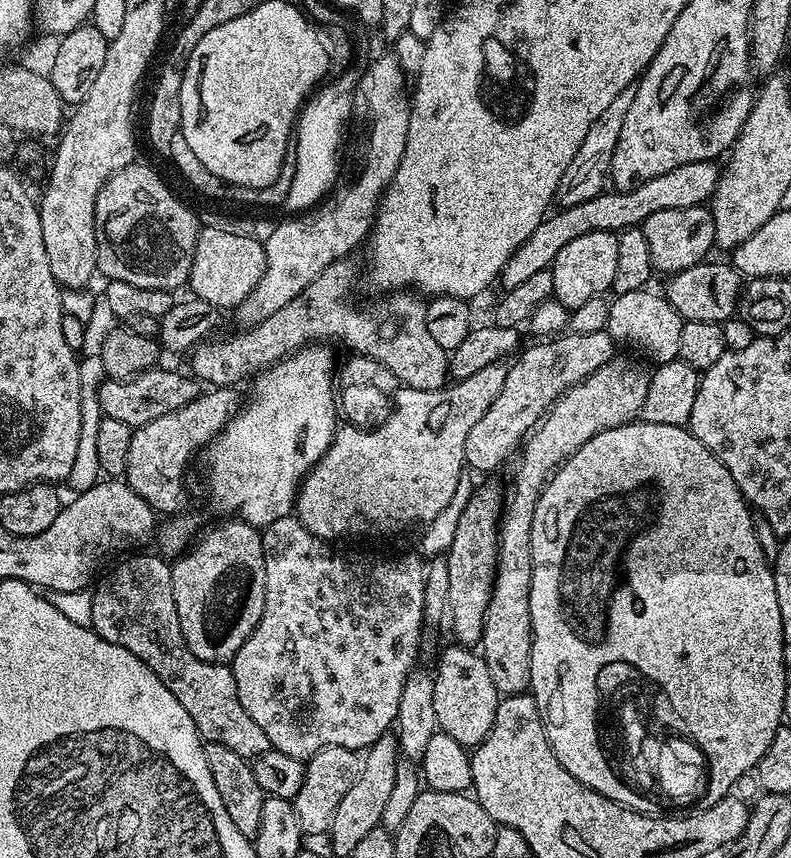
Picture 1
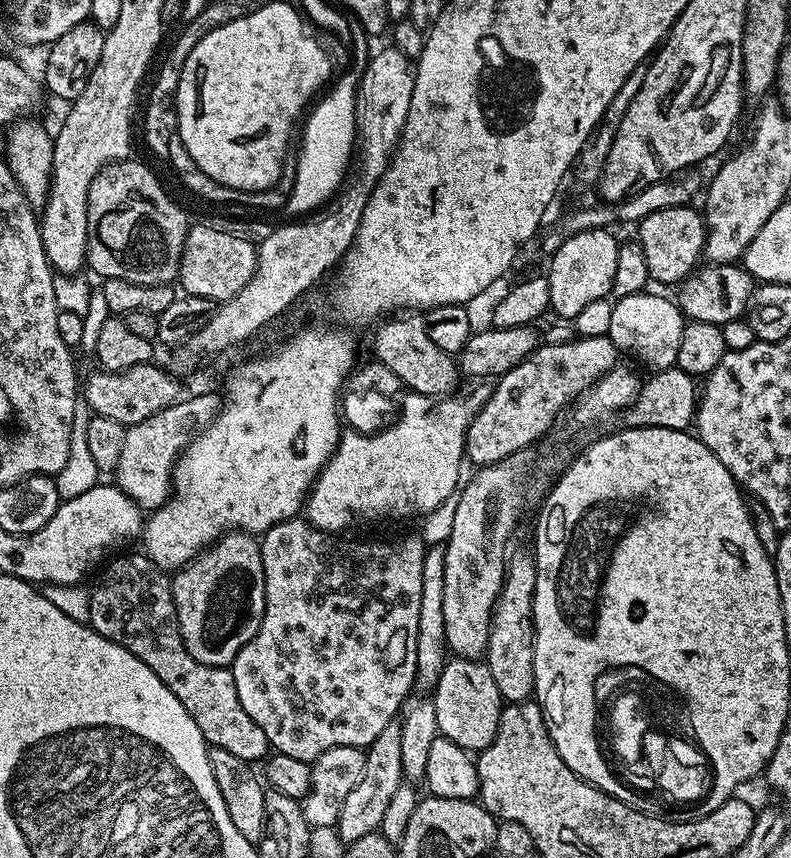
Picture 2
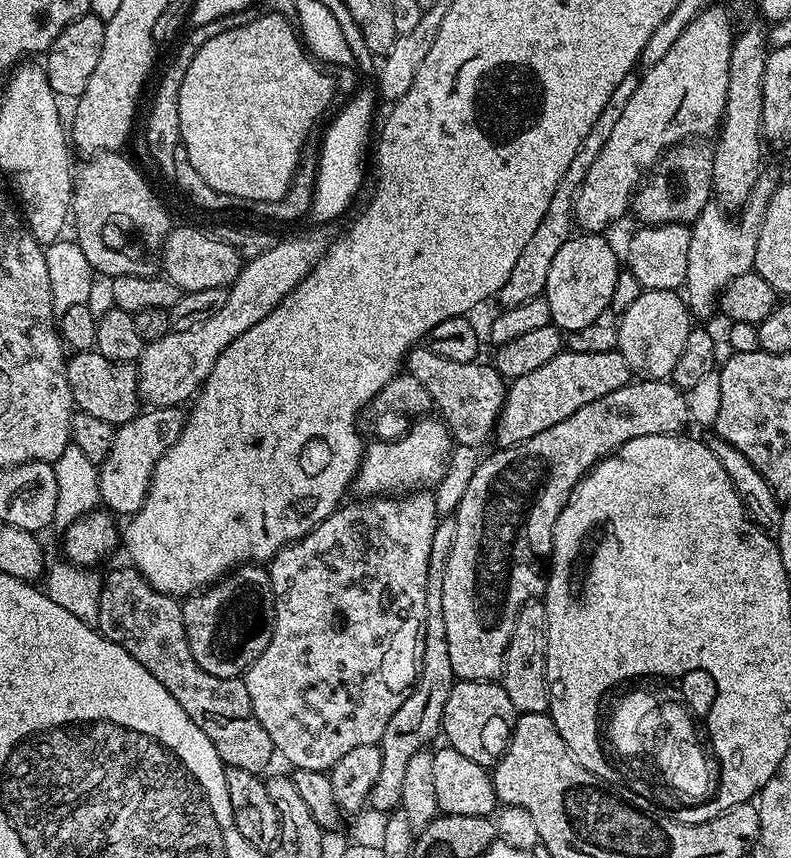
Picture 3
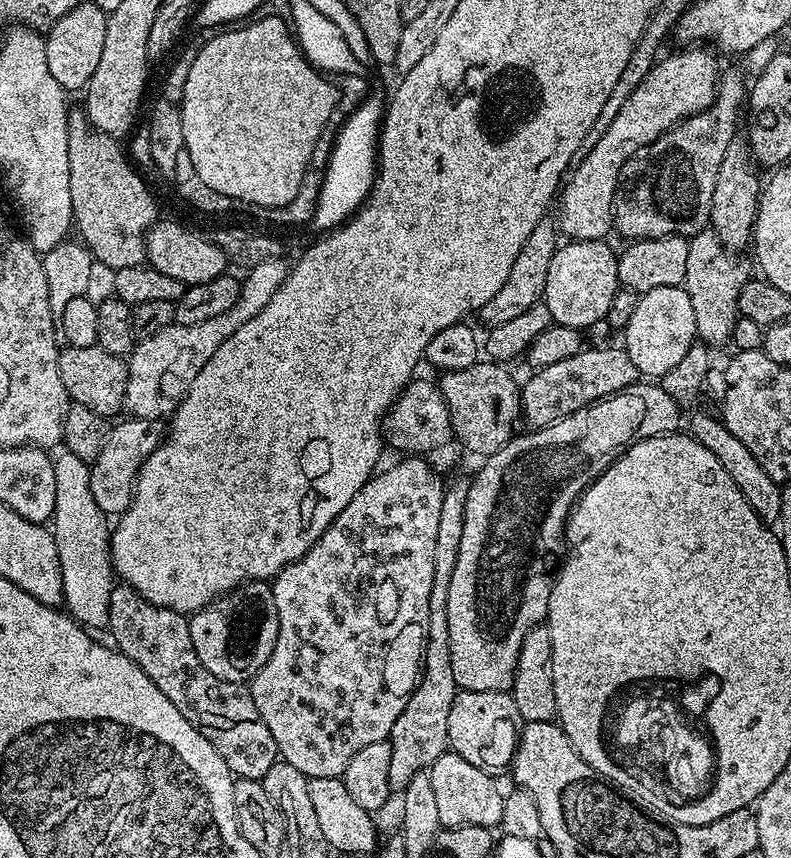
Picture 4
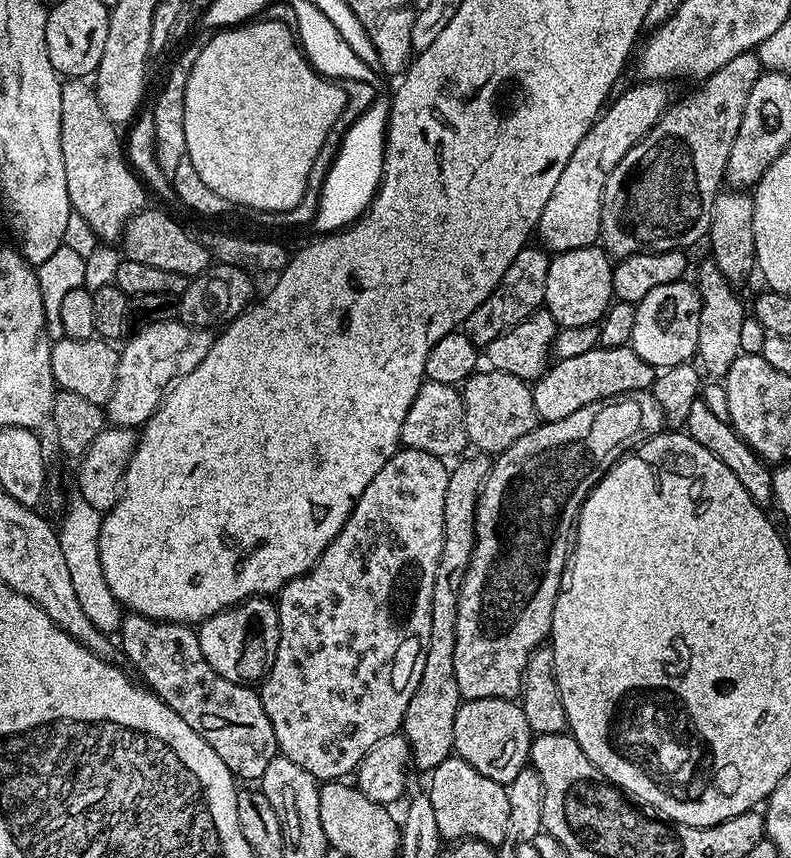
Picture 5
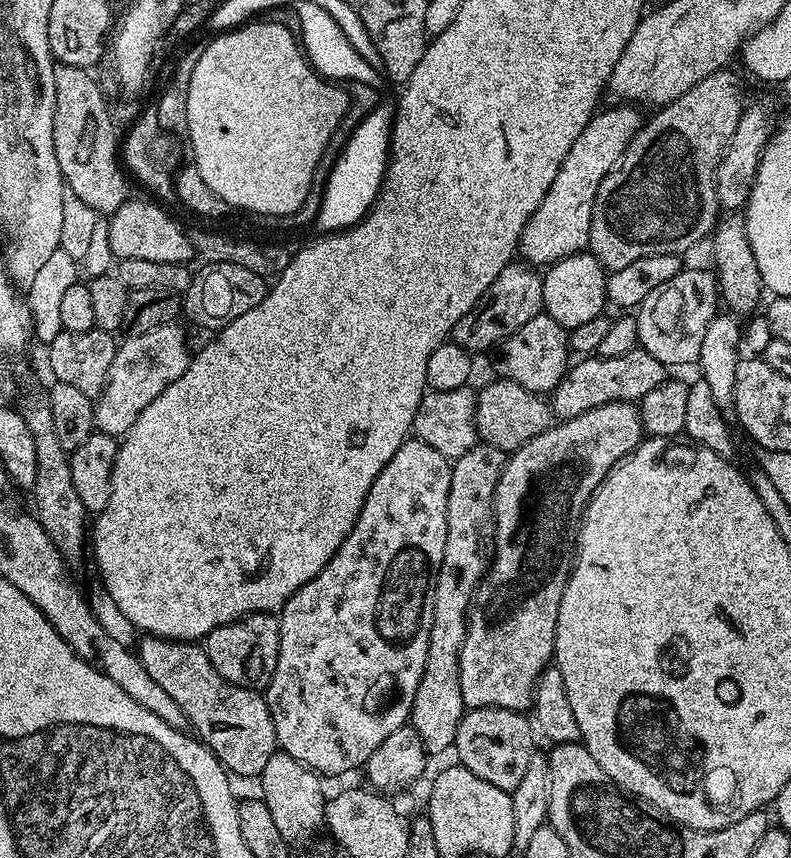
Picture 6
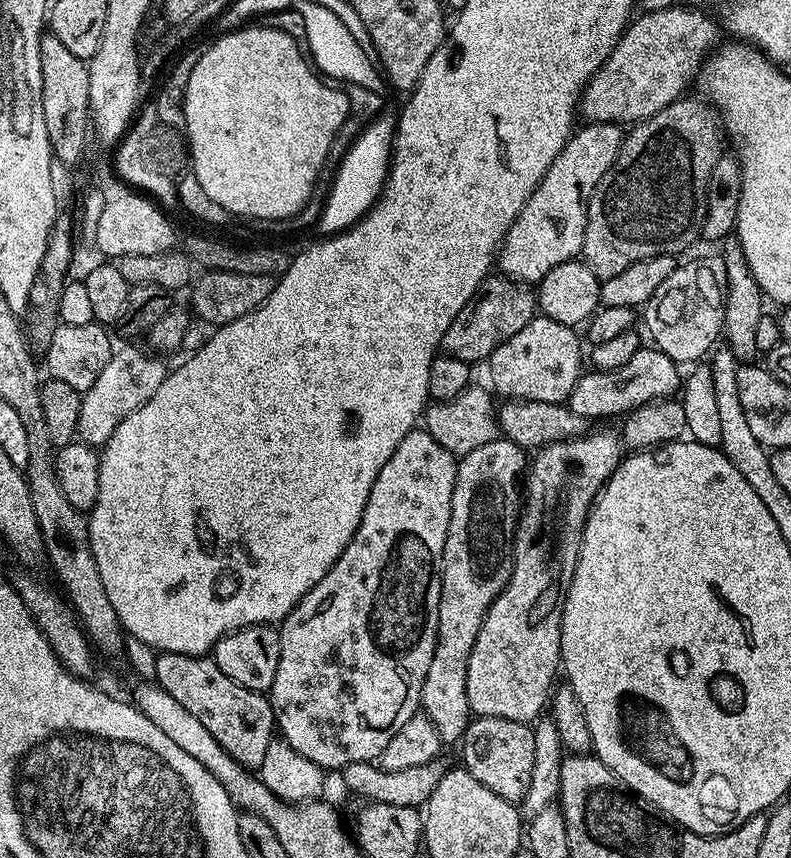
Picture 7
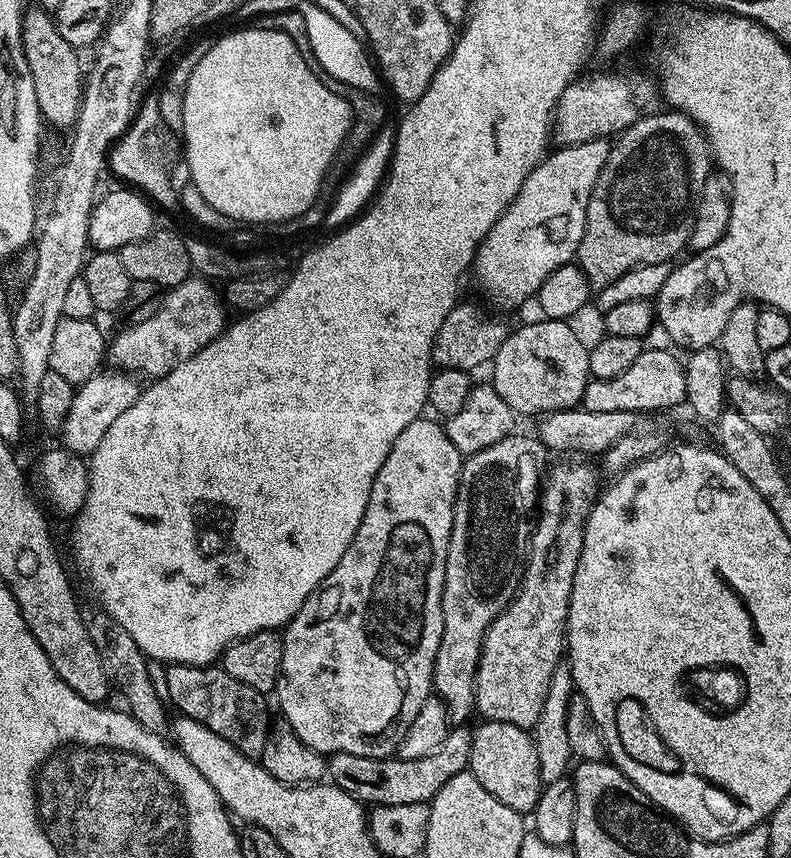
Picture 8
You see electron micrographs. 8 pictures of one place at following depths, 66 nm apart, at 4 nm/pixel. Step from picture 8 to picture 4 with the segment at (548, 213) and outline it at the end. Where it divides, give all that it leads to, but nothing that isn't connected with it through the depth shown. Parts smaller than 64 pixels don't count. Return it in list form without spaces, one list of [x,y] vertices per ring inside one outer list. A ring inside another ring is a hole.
[[[688,46],[683,50],[684,52],[676,52],[673,56],[668,56],[663,60],[663,58],[657,59],[652,69],[650,69],[649,73],[646,74],[644,78],[642,78],[642,82],[638,84],[638,88],[634,90],[632,94],[630,94],[630,98],[627,98],[626,102],[622,105],[622,110],[618,112],[614,117],[614,122],[610,123],[610,126],[607,127],[605,134],[602,138],[599,138],[598,142],[595,143],[594,148],[590,149],[588,153],[582,156],[582,159],[571,169],[570,175],[563,181],[562,191],[558,196],[558,208],[560,204],[560,216],[558,215],[558,228],[561,233],[565,232],[565,237],[568,240],[602,240],[605,239],[611,233],[614,228],[614,221],[612,218],[612,201],[616,194],[616,186],[620,183],[620,171],[622,170],[622,166],[630,157],[633,156],[635,152],[641,151],[645,148],[649,148],[653,142],[658,139],[663,132],[668,132],[674,125],[679,124],[680,121],[685,120],[687,116],[693,116],[694,114],[698,114],[702,110],[706,110],[711,104],[714,102],[714,98],[716,97],[716,81],[720,79],[720,73],[722,71],[721,65],[716,65],[716,60],[711,56],[710,53],[707,52],[707,47],[704,46]]]

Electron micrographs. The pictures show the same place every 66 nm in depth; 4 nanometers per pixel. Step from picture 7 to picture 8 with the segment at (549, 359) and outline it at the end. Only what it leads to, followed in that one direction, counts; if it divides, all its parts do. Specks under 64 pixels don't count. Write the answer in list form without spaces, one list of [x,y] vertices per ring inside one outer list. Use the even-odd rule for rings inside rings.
[[[536,318],[533,324],[524,324],[517,332],[516,329],[509,331],[506,342],[502,342],[498,354],[491,360],[490,382],[494,386],[494,390],[498,390],[498,394],[502,394],[502,402],[506,402],[506,406],[510,406],[512,411],[521,417],[532,415],[535,417],[537,414],[574,408],[583,401],[584,391],[590,379],[589,345],[580,341],[579,334],[571,328],[572,326],[566,320]]]

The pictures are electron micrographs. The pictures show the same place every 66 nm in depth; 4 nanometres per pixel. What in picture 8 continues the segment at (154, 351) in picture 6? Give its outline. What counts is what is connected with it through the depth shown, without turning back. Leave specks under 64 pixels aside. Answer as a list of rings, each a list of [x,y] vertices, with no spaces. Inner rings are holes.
[[[101,370],[91,376],[86,383],[76,388],[74,402],[70,402],[70,414],[66,414],[66,422],[58,433],[59,439],[64,439],[61,440],[63,447],[75,455],[91,457],[98,442],[102,442],[106,430],[110,430],[114,418],[118,418],[118,414],[130,410],[130,406],[134,406],[134,402],[140,396],[142,388],[141,385],[136,385],[137,377],[135,375],[123,370],[111,371]]]

